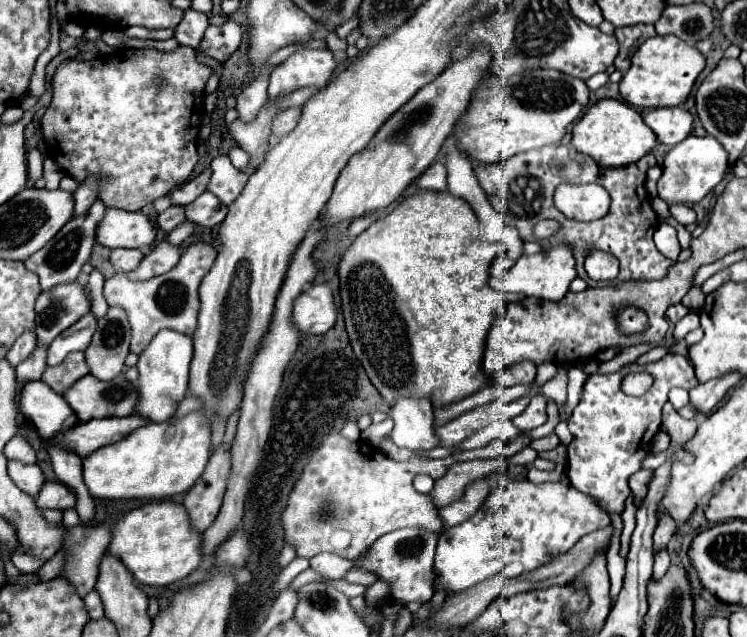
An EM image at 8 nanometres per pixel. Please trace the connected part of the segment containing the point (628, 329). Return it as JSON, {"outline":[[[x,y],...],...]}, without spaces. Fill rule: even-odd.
{"outline":[[[628,307],[628,309],[622,309],[620,311],[620,325],[622,325],[622,331],[624,333],[640,333],[648,327],[646,323],[646,313],[640,311],[640,309],[634,309],[634,307]]]}

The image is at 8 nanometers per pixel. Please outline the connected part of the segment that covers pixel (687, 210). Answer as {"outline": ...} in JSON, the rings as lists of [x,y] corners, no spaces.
{"outline":[[[670,205],[668,209],[670,209],[670,217],[676,219],[678,223],[694,223],[696,219],[694,209],[688,205]]]}

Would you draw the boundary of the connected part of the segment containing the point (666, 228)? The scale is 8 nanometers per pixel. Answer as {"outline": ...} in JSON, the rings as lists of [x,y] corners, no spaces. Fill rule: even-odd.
{"outline":[[[660,225],[658,229],[656,229],[656,233],[654,233],[654,243],[656,243],[656,247],[660,249],[660,253],[672,260],[677,260],[680,252],[681,246],[678,241],[678,237],[676,237],[676,229],[674,227],[670,227],[670,225]]]}

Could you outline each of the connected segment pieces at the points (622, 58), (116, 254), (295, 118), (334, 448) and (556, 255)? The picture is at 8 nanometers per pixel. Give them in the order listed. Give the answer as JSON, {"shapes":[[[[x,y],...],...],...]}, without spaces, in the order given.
{"shapes":[[[[632,25],[632,27],[616,29],[614,35],[620,41],[620,53],[614,59],[614,67],[626,73],[632,65],[630,63],[632,53],[636,53],[640,43],[644,43],[648,37],[656,37],[656,31],[654,31],[654,25]]],[[[112,249],[110,261],[116,271],[130,271],[140,265],[142,257],[146,255],[146,249]]],[[[288,107],[280,111],[276,119],[272,121],[272,133],[278,137],[290,133],[296,127],[296,123],[300,121],[300,115],[302,115],[302,107]]],[[[330,433],[310,457],[302,477],[288,497],[288,505],[282,513],[284,543],[292,545],[296,555],[304,559],[312,559],[314,555],[328,551],[354,561],[378,537],[394,529],[424,527],[428,531],[440,531],[442,521],[436,505],[432,505],[432,497],[418,493],[412,487],[412,479],[418,473],[441,478],[448,471],[448,465],[454,465],[456,461],[494,457],[508,459],[528,443],[530,439],[518,437],[512,443],[494,441],[484,449],[462,451],[446,459],[410,459],[408,463],[398,463],[366,441],[348,441],[340,433]]],[[[558,243],[550,249],[544,249],[534,255],[522,255],[508,271],[508,279],[504,281],[504,287],[500,285],[500,291],[512,291],[512,293],[522,293],[528,297],[538,297],[538,299],[548,299],[548,301],[560,301],[572,283],[572,279],[578,275],[576,273],[576,257],[574,249],[568,243]]]]}

